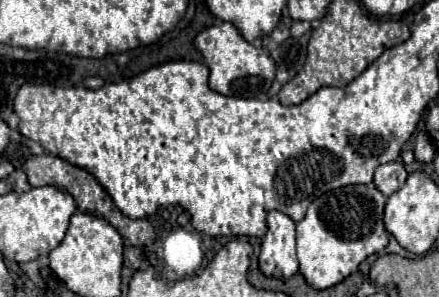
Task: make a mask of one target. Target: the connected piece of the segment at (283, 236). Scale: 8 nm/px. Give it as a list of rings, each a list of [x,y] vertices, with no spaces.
[[[277,210],[267,214],[267,234],[261,242],[259,268],[265,276],[289,278],[299,270],[295,256],[295,222]]]

